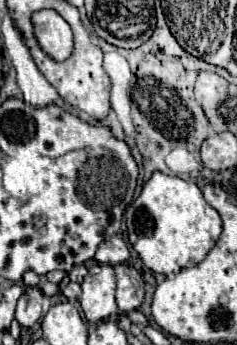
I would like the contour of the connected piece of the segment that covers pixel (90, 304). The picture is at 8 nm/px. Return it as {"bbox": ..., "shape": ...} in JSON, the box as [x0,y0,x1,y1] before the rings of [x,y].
{"bbox":[80,264,118,322],"shape":[[[94,264],[88,268],[80,296],[80,306],[88,322],[100,322],[112,314],[118,314],[114,290],[116,274],[110,264]]]}

